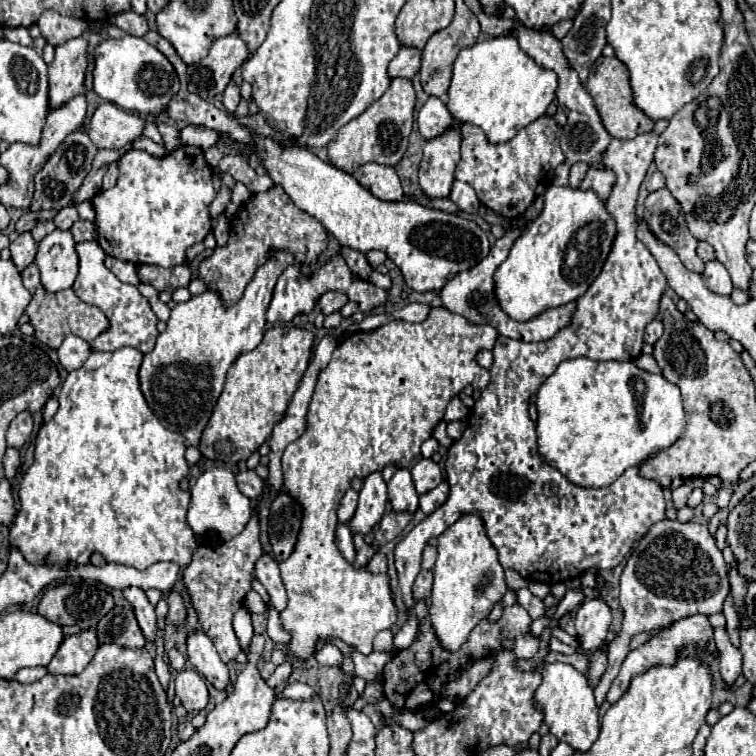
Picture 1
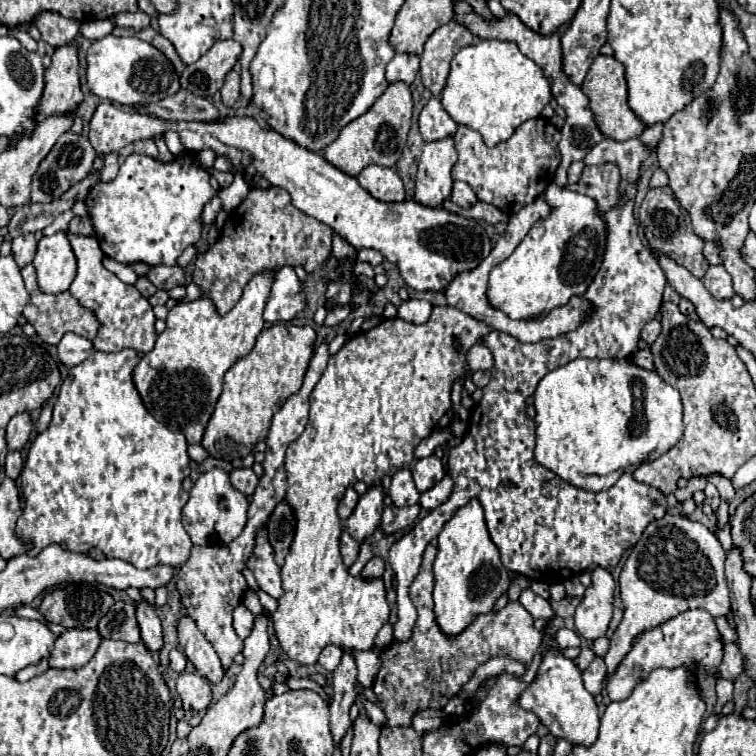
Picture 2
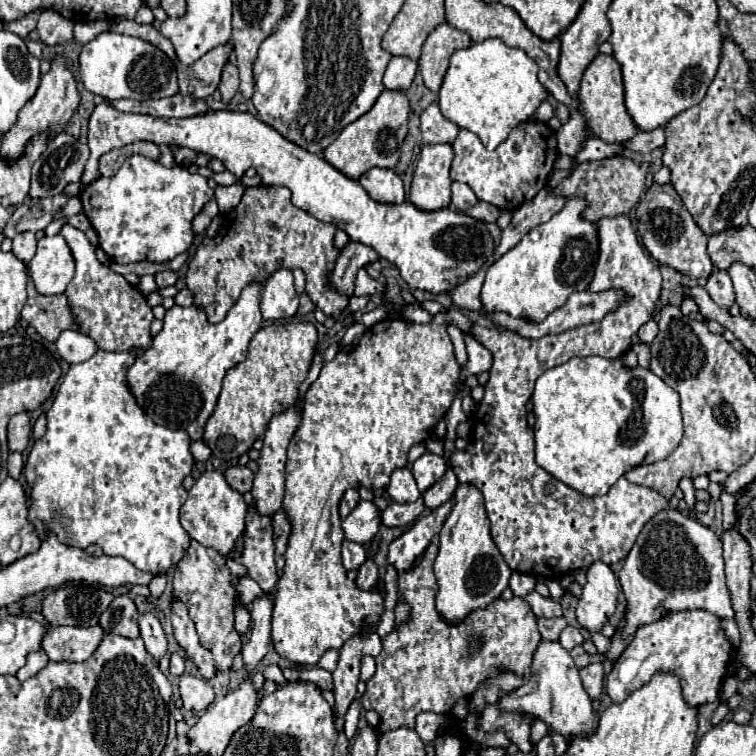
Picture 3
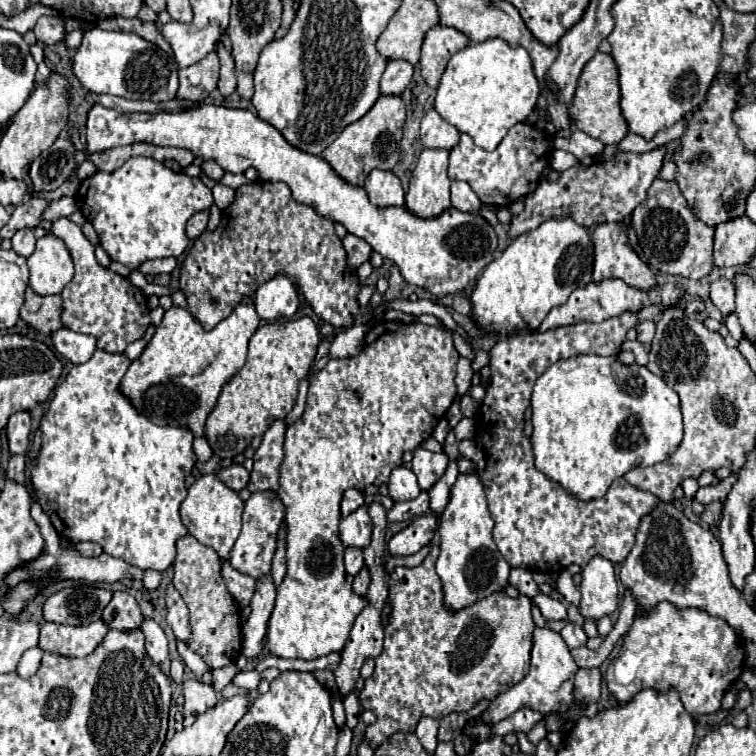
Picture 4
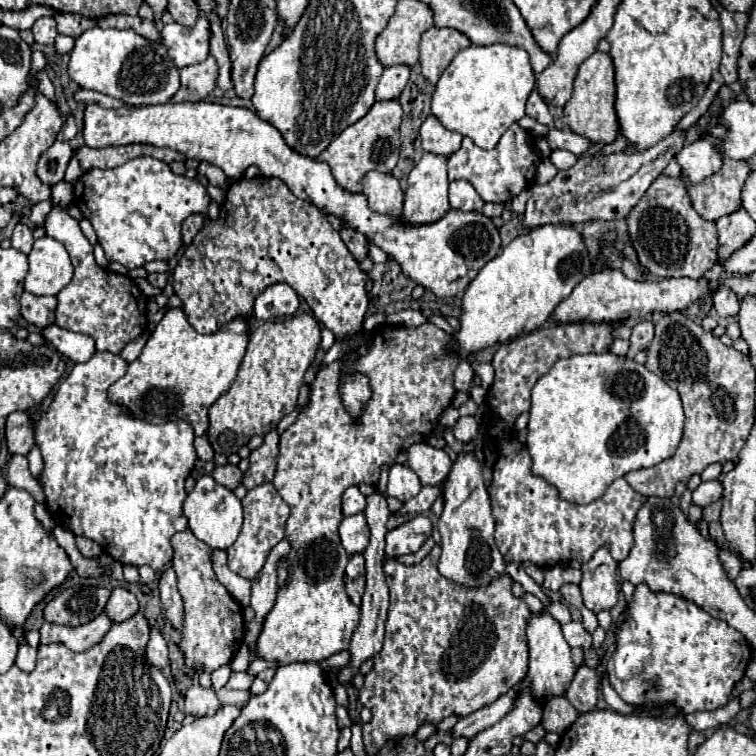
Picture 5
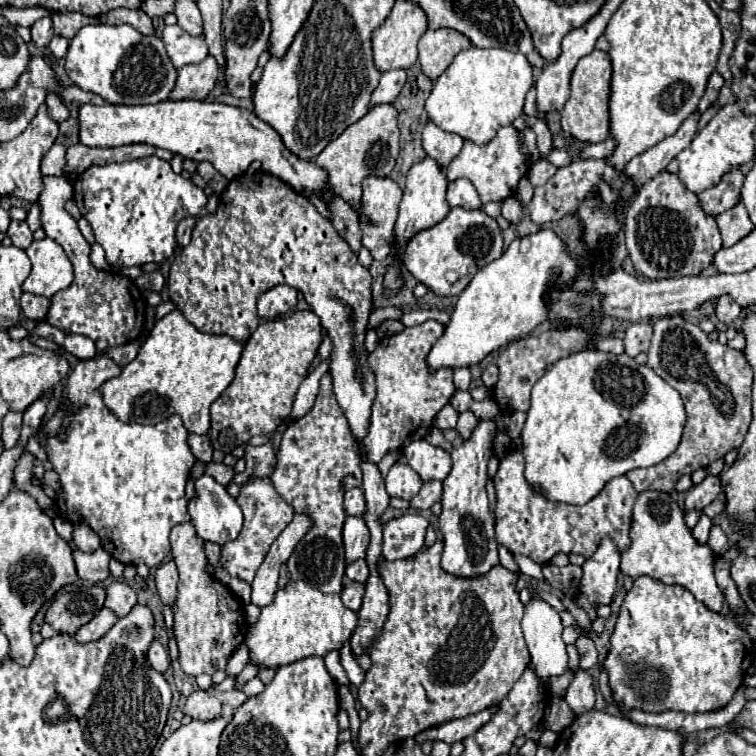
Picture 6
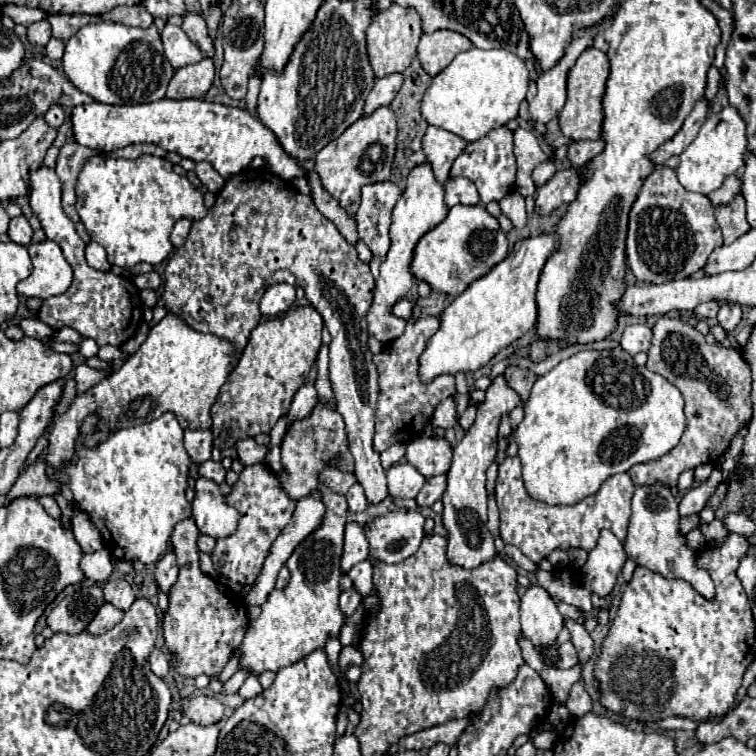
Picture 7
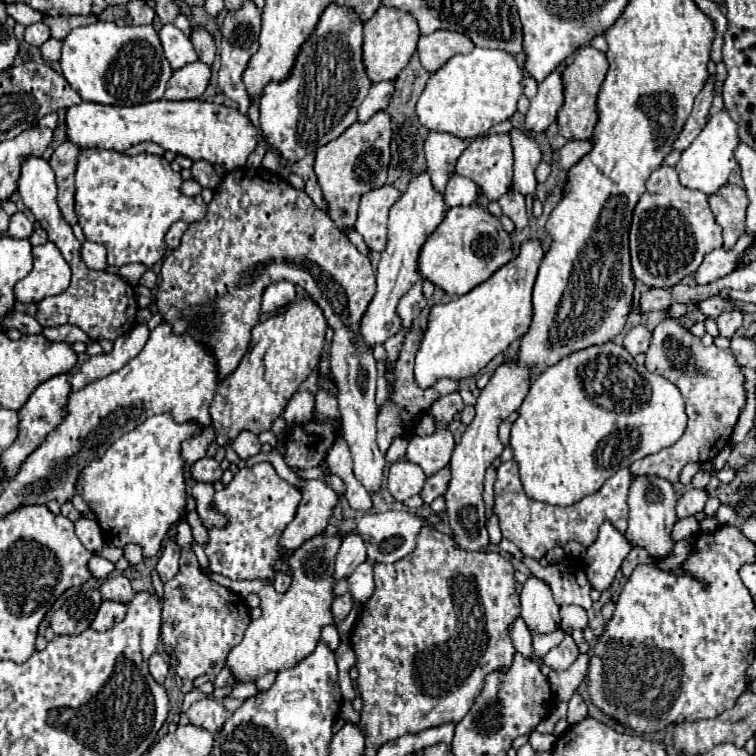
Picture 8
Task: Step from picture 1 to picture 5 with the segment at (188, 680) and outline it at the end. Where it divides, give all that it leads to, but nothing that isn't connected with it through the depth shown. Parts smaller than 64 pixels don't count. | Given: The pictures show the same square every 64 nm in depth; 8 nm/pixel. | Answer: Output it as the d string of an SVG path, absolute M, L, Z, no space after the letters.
M198 684L190 686L184 698L184 714L192 716L212 716L220 708L220 702L212 688L202 688Z

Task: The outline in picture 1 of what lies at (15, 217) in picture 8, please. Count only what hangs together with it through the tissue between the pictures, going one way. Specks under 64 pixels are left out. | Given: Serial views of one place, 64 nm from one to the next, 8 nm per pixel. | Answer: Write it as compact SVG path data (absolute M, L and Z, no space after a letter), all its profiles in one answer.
M30 232L20 234L16 240L10 242L10 252L12 252L12 260L16 264L18 270L24 270L28 264L34 262L36 258L36 242L32 238Z

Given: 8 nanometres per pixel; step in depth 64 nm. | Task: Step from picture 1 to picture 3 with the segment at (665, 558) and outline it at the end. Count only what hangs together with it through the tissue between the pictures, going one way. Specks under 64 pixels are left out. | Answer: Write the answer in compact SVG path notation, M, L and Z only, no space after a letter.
M674 508L658 512L644 524L618 578L626 596L628 616L624 630L612 638L612 646L608 650L610 660L618 660L620 652L626 648L624 640L632 636L640 624L656 622L668 610L680 612L702 608L716 614L718 618L734 618L734 608L724 576L720 538L708 526Z

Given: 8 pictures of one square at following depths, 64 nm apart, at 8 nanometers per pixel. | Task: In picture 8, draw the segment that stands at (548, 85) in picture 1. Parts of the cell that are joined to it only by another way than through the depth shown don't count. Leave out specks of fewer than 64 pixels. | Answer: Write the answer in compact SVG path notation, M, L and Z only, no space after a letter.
M476 46L470 54L456 54L430 74L416 104L418 122L430 132L448 132L458 138L484 134L516 112L516 102L522 96L522 78L522 68L504 50Z

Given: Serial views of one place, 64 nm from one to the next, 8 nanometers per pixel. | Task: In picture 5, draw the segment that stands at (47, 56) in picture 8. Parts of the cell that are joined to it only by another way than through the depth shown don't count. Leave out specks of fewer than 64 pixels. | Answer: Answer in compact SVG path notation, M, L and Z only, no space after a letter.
M58 34L58 36L56 36L56 40L54 40L54 48L56 48L56 52L58 52L58 54L68 54L68 52L74 48L74 38Z

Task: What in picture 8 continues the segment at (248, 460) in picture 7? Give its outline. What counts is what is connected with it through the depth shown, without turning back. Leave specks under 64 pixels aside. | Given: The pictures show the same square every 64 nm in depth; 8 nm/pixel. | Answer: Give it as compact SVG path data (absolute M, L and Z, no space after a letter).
M242 430L238 434L238 438L230 444L232 450L242 458L250 458L250 456L256 456L260 452L260 440L258 440L258 434L254 432L248 432L248 430Z

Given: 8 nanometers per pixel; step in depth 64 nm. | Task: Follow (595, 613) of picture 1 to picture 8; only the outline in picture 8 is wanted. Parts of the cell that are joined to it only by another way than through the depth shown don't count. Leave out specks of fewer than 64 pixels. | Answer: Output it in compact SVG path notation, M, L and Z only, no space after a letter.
M606 520L600 526L596 542L586 550L584 556L584 570L592 588L600 592L606 590L612 584L622 560L630 550L632 544L626 540L626 536L618 532L610 520Z

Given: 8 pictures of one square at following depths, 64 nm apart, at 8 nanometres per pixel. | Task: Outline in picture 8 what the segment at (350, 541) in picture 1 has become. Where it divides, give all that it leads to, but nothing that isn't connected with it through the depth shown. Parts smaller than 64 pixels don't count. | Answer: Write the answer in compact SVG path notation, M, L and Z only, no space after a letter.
M362 562L354 574L348 578L348 592L354 598L354 604L364 604L374 592L374 572L370 562Z

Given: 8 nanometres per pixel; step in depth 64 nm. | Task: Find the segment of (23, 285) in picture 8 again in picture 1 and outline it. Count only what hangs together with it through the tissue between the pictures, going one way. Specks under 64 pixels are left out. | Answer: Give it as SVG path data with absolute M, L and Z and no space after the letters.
M54 230L38 244L34 264L40 270L42 286L48 292L60 292L74 284L78 276L76 242L68 230Z

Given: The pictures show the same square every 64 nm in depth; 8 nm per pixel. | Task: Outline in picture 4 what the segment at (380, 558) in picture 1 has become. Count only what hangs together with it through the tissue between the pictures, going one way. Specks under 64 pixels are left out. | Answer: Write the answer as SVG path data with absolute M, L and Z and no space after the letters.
M362 568L362 570L354 576L354 582L352 582L352 590L354 590L354 594L364 596L366 590L368 590L368 584L370 584L370 574L368 574L366 568Z

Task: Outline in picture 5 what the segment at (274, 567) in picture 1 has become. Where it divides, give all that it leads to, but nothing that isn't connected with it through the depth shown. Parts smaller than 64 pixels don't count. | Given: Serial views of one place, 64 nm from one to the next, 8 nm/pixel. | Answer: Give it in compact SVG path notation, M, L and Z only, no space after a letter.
M264 482L256 488L250 488L248 494L242 498L242 506L244 506L244 526L238 540L228 548L228 568L238 576L252 580L264 566L264 560L272 550L272 546L286 536L286 520L290 518L290 508L280 498L272 482Z

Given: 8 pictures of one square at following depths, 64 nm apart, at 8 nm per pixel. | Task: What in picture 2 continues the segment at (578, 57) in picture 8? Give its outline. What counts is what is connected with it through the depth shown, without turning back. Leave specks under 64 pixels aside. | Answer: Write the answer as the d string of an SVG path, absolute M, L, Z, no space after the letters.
M604 54L596 56L596 60L592 62L592 66L590 66L590 70L588 70L580 88L588 96L588 108L594 114L596 126L604 134L604 138L630 140L630 138L638 138L642 134L642 130L646 126L638 120L638 116L628 106L624 66L614 56L604 56Z

